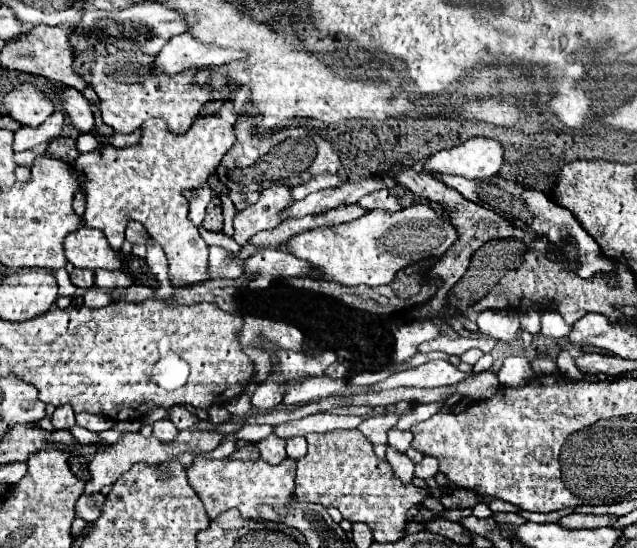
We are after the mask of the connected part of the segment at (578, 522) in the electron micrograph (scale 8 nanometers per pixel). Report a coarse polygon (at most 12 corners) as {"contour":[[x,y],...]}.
{"contour":[[568,514],[560,518],[564,528],[592,530],[612,526],[618,516]]}

